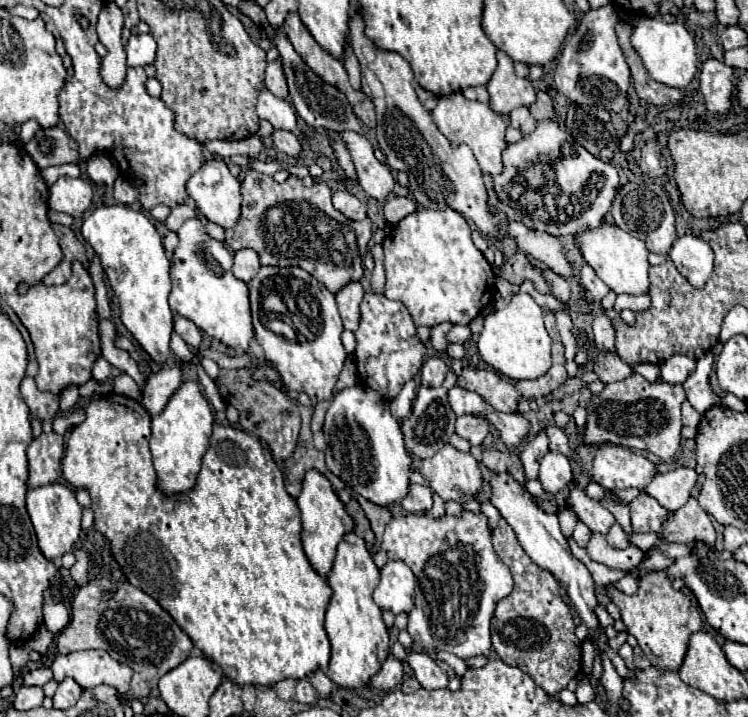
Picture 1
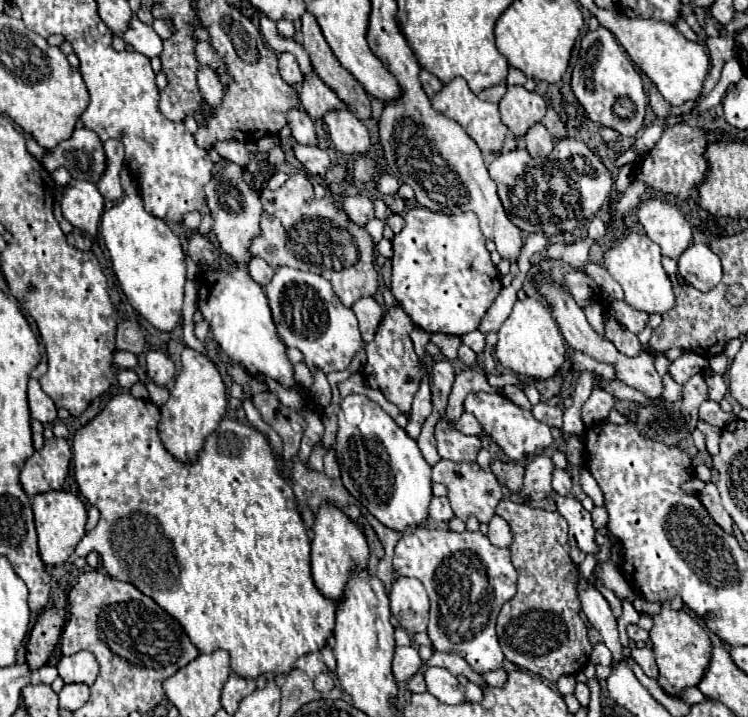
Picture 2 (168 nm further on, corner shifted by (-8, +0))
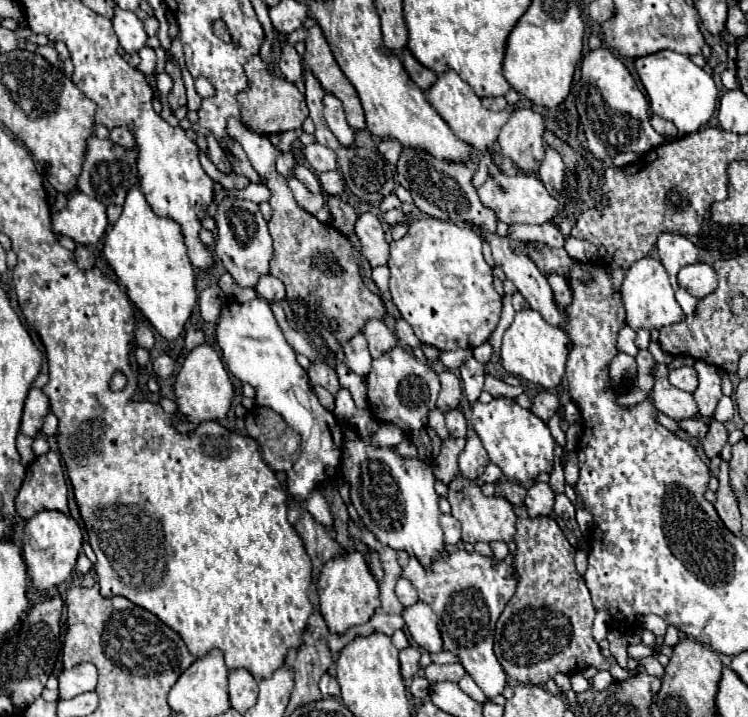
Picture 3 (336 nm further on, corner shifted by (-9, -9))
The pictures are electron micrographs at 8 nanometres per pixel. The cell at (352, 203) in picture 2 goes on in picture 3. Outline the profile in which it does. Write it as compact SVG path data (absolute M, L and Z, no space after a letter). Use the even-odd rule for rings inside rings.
M362 213L356 221L356 235L362 243L362 255L372 267L388 263L389 244L384 239L382 222L376 215Z

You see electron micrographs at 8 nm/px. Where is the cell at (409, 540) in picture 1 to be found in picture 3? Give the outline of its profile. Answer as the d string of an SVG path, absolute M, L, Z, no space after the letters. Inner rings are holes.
M458 549L448 557L440 557L430 567L430 571L422 569L422 565L418 565L418 561L414 561L412 557L402 573L402 577L406 577L416 587L420 601L430 605L430 609L438 615L438 627L442 631L446 651L452 651L460 657L462 667L484 691L488 701L500 695L506 687L506 673L494 657L492 645L494 625L516 591L516 581L510 577L510 563L512 555L496 565L492 557L482 557L478 553Z

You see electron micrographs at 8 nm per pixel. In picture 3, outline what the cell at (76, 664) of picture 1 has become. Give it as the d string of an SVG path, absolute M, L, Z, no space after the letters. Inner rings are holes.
M82 663L82 665L76 665L74 669L62 671L60 677L58 677L60 701L72 699L72 697L82 695L86 691L94 691L96 689L96 677L98 677L96 667L90 665L90 663Z

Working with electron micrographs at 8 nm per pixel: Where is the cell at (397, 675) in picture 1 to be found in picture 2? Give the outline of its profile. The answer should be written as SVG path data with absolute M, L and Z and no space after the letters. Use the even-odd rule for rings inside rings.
M413 646L407 648L395 648L395 658L393 658L393 674L397 682L409 680L413 674L417 674L421 666L421 658Z

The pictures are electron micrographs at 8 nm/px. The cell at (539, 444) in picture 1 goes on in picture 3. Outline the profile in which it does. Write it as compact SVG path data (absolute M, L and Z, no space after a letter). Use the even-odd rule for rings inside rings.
M534 483L526 495L526 509L530 517L552 515L554 509L554 493L548 483Z

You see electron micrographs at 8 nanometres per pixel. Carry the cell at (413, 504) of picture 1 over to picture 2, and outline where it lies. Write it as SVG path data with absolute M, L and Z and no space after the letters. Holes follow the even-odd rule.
M433 496L429 504L429 518L437 522L447 522L453 518L453 510L449 506L449 500L445 496Z

